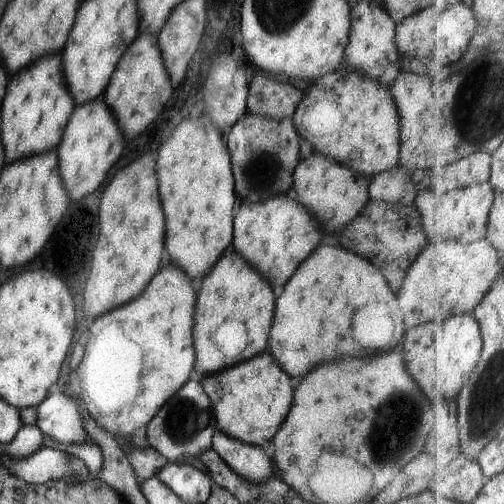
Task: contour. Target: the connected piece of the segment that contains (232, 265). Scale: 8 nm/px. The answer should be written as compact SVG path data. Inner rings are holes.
M236 250L216 262L200 284L196 324L192 332L196 349L194 371L201 375L202 381L206 376L218 374L266 348L268 330L274 318L274 304L276 296L270 282Z

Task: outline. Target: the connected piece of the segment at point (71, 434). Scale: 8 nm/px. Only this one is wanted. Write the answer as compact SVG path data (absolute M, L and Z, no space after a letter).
M59 389L52 390L36 410L35 426L55 442L70 445L94 442L84 432L78 404Z

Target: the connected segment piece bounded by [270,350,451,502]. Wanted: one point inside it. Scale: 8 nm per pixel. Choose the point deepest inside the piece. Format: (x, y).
(377, 414)

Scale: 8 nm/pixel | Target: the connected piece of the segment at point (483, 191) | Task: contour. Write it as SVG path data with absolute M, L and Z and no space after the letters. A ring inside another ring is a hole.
M488 181L449 192L448 194L436 194L429 190L417 193L414 204L420 212L422 226L426 228L426 236L430 240L457 240L462 244L472 244L476 241L486 240L490 229L492 208L496 200L496 188Z

